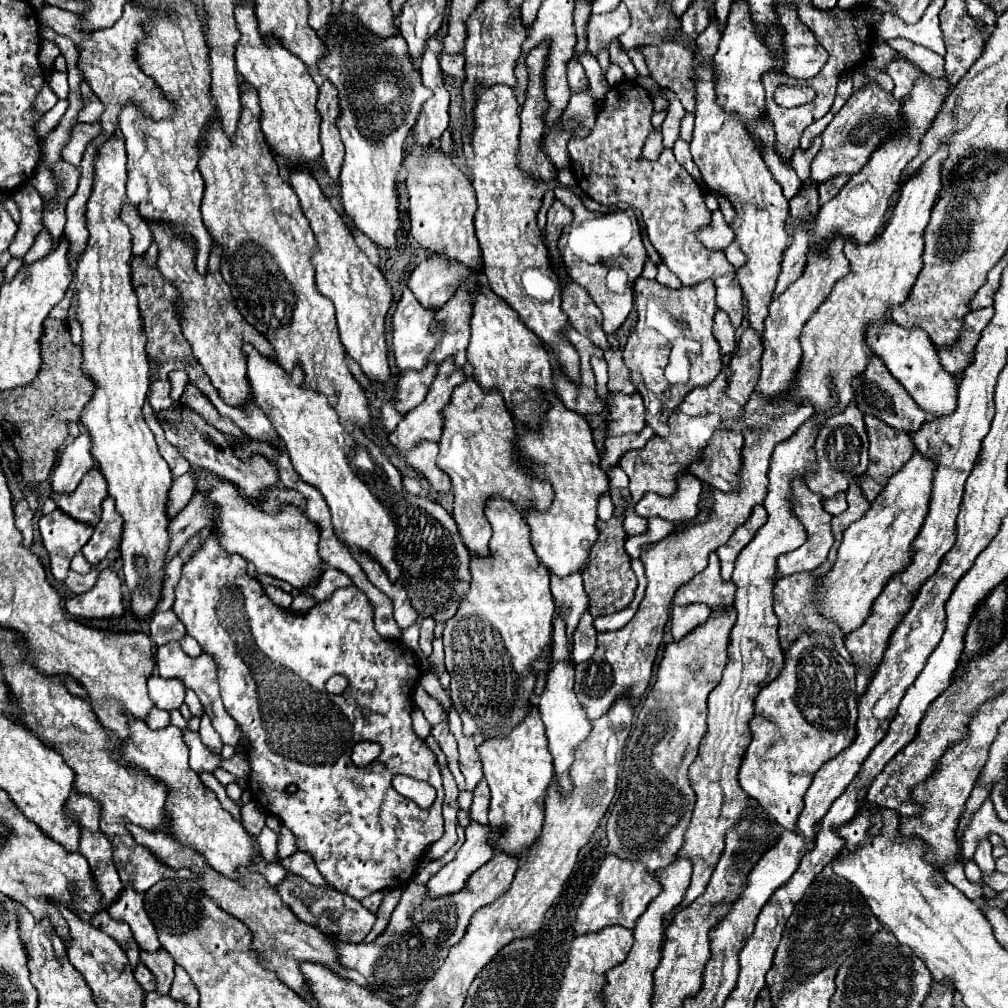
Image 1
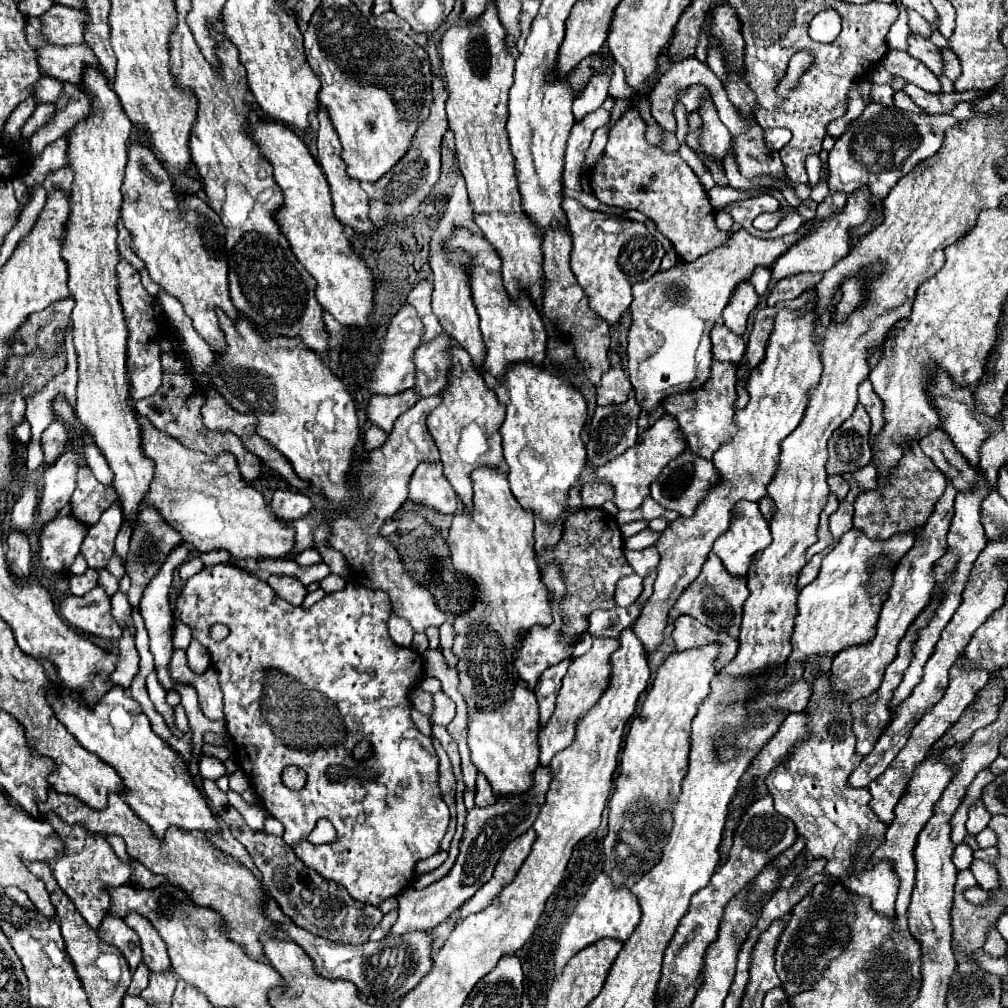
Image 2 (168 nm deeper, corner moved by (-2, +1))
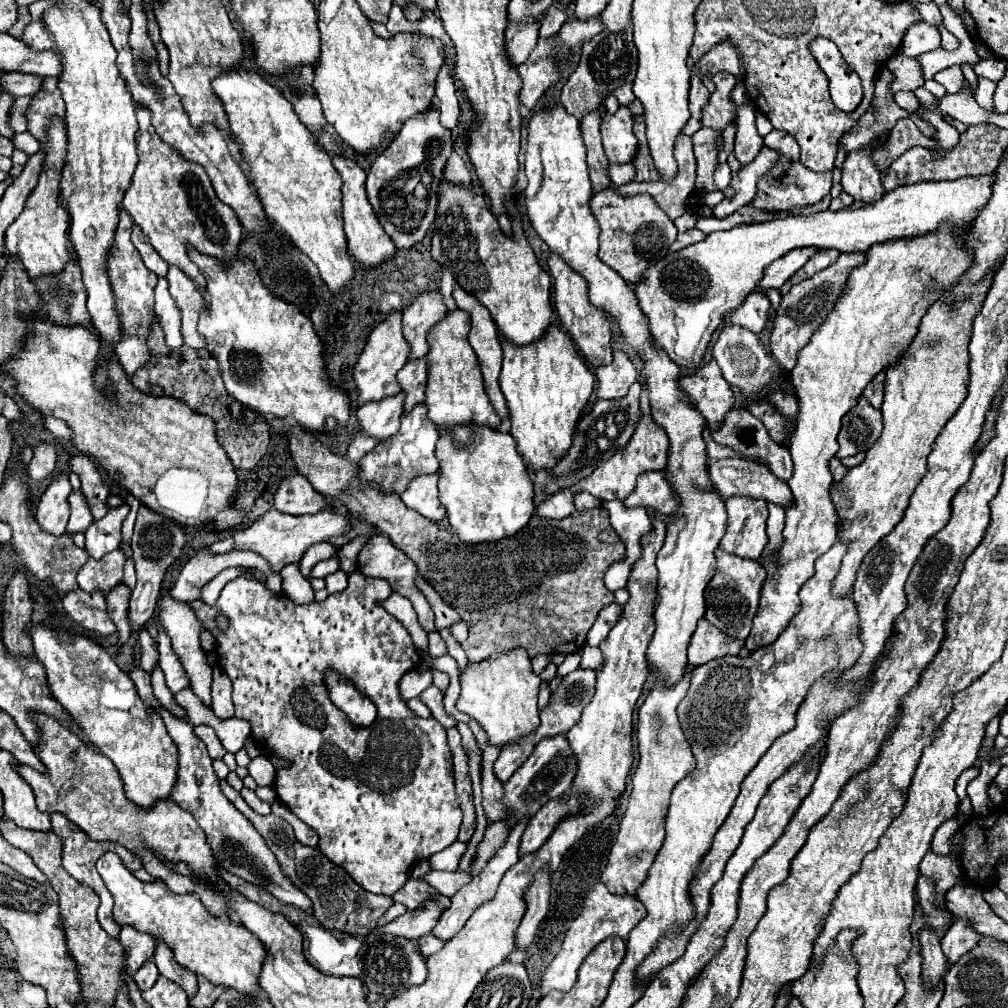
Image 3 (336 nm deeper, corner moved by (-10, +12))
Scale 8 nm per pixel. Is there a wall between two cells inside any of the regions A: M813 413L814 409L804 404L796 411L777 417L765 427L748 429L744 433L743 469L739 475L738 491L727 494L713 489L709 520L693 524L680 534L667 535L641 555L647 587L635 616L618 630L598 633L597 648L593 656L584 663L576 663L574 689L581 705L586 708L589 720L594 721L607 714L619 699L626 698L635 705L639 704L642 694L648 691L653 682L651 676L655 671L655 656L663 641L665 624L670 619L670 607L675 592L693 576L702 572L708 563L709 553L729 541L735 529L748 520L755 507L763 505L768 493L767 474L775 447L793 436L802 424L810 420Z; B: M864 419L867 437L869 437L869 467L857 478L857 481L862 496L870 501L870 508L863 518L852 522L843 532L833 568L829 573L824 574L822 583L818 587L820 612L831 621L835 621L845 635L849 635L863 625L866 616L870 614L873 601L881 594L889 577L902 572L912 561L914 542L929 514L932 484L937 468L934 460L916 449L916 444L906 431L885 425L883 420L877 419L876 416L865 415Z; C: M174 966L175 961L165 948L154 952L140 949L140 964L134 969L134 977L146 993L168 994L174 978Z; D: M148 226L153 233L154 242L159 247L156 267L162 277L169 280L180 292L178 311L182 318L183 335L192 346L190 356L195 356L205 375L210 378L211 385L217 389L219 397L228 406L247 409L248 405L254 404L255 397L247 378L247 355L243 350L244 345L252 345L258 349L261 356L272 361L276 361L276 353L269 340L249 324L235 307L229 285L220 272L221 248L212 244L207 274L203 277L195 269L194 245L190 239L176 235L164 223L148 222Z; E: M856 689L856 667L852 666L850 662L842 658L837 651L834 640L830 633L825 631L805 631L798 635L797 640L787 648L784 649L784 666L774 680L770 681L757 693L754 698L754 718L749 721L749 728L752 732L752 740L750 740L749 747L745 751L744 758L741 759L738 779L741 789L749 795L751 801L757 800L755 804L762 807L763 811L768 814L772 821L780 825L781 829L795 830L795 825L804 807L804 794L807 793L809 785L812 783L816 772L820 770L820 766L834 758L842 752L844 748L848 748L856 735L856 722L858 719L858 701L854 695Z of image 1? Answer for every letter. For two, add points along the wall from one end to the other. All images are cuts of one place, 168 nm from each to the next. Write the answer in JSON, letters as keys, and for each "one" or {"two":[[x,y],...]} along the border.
{"A":"one","B":{"two":[[916,449],[892,476],[870,501]]},"C":{"two":[[140,963],[142,962],[153,974],[156,990]]},"D":"one","E":"one"}

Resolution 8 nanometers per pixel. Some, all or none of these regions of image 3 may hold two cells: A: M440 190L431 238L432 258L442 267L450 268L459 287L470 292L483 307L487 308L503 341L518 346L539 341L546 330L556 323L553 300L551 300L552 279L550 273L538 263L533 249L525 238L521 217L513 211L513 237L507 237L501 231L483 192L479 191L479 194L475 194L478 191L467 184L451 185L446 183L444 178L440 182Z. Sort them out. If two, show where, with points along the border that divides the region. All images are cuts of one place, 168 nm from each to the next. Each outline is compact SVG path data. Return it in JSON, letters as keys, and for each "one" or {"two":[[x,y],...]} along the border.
{"A":"one"}

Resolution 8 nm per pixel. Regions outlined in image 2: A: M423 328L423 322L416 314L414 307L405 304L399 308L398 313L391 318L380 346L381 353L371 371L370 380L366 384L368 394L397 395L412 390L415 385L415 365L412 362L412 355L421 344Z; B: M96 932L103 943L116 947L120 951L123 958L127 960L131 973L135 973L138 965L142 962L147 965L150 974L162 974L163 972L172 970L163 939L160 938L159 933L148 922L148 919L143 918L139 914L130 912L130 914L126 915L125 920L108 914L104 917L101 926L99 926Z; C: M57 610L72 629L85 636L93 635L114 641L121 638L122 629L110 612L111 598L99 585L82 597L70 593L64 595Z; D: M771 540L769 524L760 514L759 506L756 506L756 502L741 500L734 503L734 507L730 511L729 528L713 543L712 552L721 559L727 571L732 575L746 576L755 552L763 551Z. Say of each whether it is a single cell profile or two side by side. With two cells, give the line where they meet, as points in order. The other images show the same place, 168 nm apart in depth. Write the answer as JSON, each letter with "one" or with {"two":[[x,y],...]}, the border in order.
{"A":"one","B":{"two":[[125,920],[124,922],[138,937],[142,961]]},"C":"one","D":"one"}

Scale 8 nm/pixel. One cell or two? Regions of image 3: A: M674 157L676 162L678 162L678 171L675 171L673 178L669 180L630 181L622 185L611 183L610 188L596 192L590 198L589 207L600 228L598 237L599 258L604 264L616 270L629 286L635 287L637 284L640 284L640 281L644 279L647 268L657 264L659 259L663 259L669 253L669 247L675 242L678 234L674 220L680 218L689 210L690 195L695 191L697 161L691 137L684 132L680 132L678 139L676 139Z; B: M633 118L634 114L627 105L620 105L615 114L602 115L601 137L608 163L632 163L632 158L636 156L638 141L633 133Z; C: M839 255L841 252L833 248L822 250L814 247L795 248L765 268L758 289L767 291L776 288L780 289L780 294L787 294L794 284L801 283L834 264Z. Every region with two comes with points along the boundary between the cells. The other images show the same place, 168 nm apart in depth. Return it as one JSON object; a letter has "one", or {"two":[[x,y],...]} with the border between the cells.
{"A":{"two":[[610,188],[624,196],[646,192],[652,197],[656,205],[673,221]]},"B":"one","C":{"two":[[821,250],[817,251],[780,289]]}}

